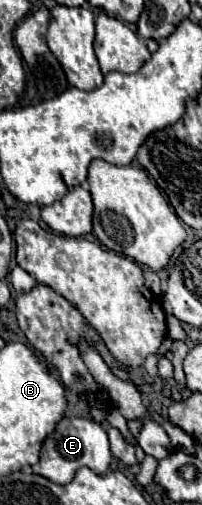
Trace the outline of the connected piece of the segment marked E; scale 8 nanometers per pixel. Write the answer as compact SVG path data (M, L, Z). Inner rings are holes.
M63 418L57 424L55 432L51 436L47 436L47 440L43 442L41 458L33 466L33 472L39 474L39 476L45 476L47 480L51 480L55 484L67 484L69 480L73 480L73 474L81 466L91 468L99 476L105 474L109 470L111 458L113 456L111 456L111 450L109 450L107 432L103 430L101 424L97 424L89 418Z

